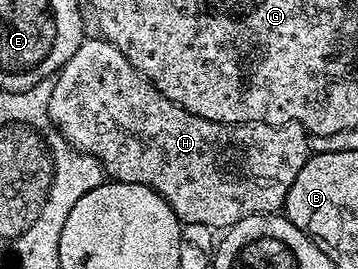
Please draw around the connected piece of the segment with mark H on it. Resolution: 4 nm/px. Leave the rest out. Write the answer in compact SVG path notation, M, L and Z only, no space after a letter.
M95 35L92 41L91 38L84 39L77 47L77 51L73 51L70 59L55 74L49 97L49 115L59 134L69 144L74 145L80 153L92 153L103 165L104 174L110 180L137 183L138 185L149 187L153 191L160 193L167 200L171 210L179 216L183 225L201 223L209 226L213 231L226 231L241 219L245 219L254 213L279 213L287 204L289 187L293 187L293 183L297 179L297 171L301 171L301 167L305 167L309 156L309 150L307 150L309 134L299 122L291 121L287 125L265 125L262 123L226 125L225 123L210 121L201 115L193 115L185 107L173 103L157 87L153 87L153 83L145 75L141 75L136 71L133 63L129 63L129 59L125 59L125 55L121 55L121 51L117 51L117 47L113 47L113 43L104 41L102 36L99 35Z

